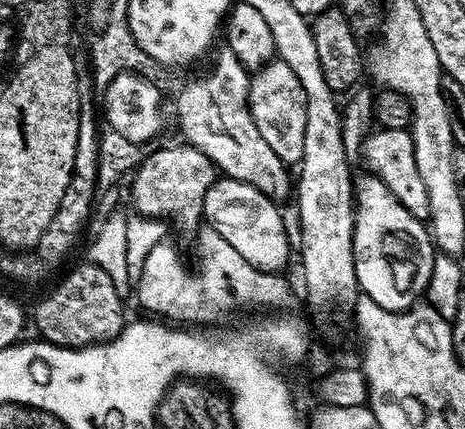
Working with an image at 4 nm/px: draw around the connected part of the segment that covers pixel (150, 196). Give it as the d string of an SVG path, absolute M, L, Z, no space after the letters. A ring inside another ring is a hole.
M167 145L162 151L156 151L143 160L134 175L138 175L134 179L134 203L138 206L135 208L142 215L165 217L175 228L178 226L182 231L194 233L198 231L203 222L202 202L204 201L204 193L208 193L208 189L214 184L216 168L212 160L200 149L189 145L181 146Z

